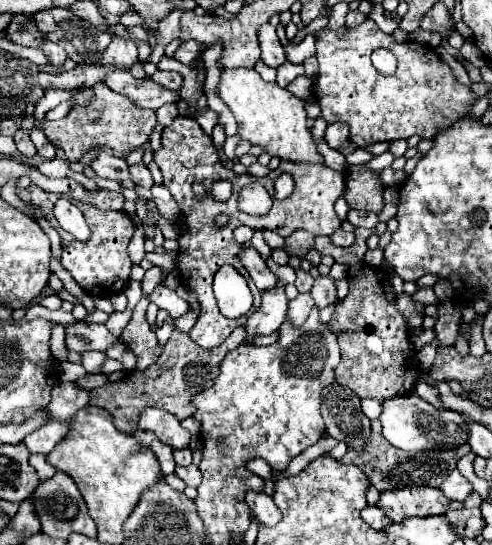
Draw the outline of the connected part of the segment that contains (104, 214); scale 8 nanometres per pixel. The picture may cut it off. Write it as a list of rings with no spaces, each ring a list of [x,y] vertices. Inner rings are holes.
[[[31,185],[27,189],[17,189],[17,195],[23,201],[31,201],[33,205],[41,207],[45,211],[45,217],[51,221],[51,225],[59,231],[61,235],[61,243],[63,243],[63,257],[61,257],[61,265],[71,273],[71,277],[77,281],[77,285],[93,295],[105,295],[111,297],[115,293],[119,293],[121,289],[125,289],[125,285],[129,283],[129,273],[131,273],[131,259],[127,255],[127,243],[135,233],[135,223],[133,219],[125,213],[125,211],[103,211],[97,209],[89,203],[77,203],[77,207],[83,211],[89,227],[91,227],[91,239],[89,241],[77,241],[71,233],[67,233],[59,221],[53,215],[53,205],[59,199],[59,195],[55,193],[43,193],[37,185]]]

